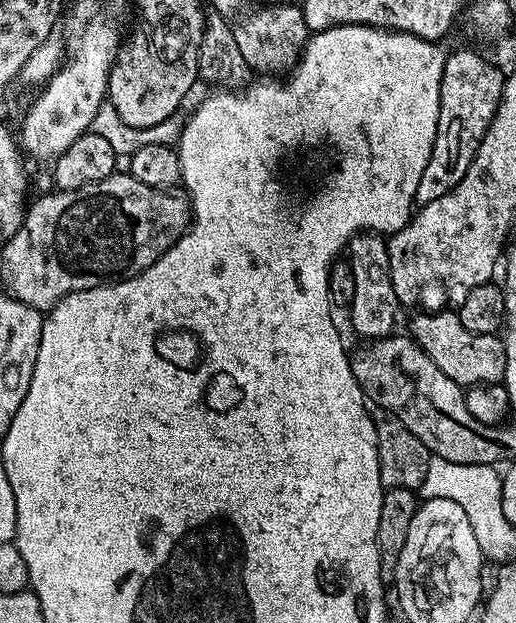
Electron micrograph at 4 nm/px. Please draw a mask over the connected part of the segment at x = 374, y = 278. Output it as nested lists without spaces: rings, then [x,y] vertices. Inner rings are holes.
[[[357,233],[348,246],[348,264],[352,271],[352,280],[356,282],[356,295],[350,301],[350,325],[362,336],[362,339],[389,337],[395,332],[400,306],[396,299],[396,290],[392,285],[388,241],[385,236],[371,233]]]

